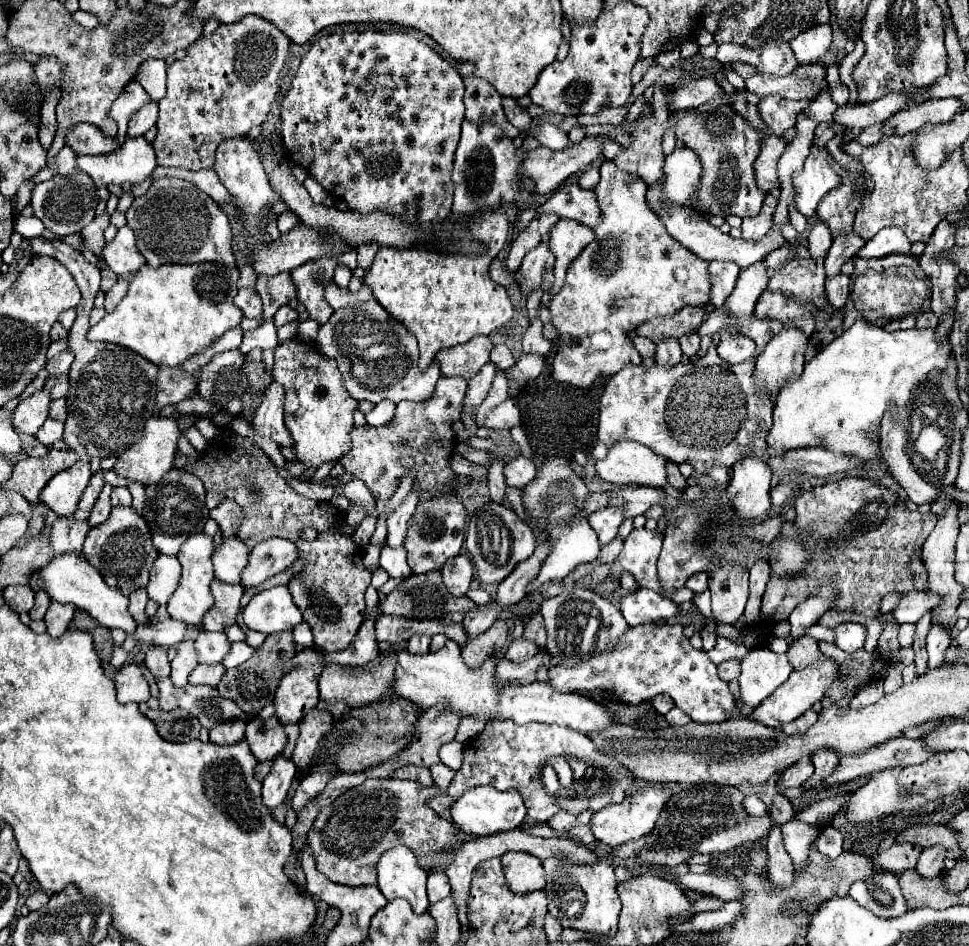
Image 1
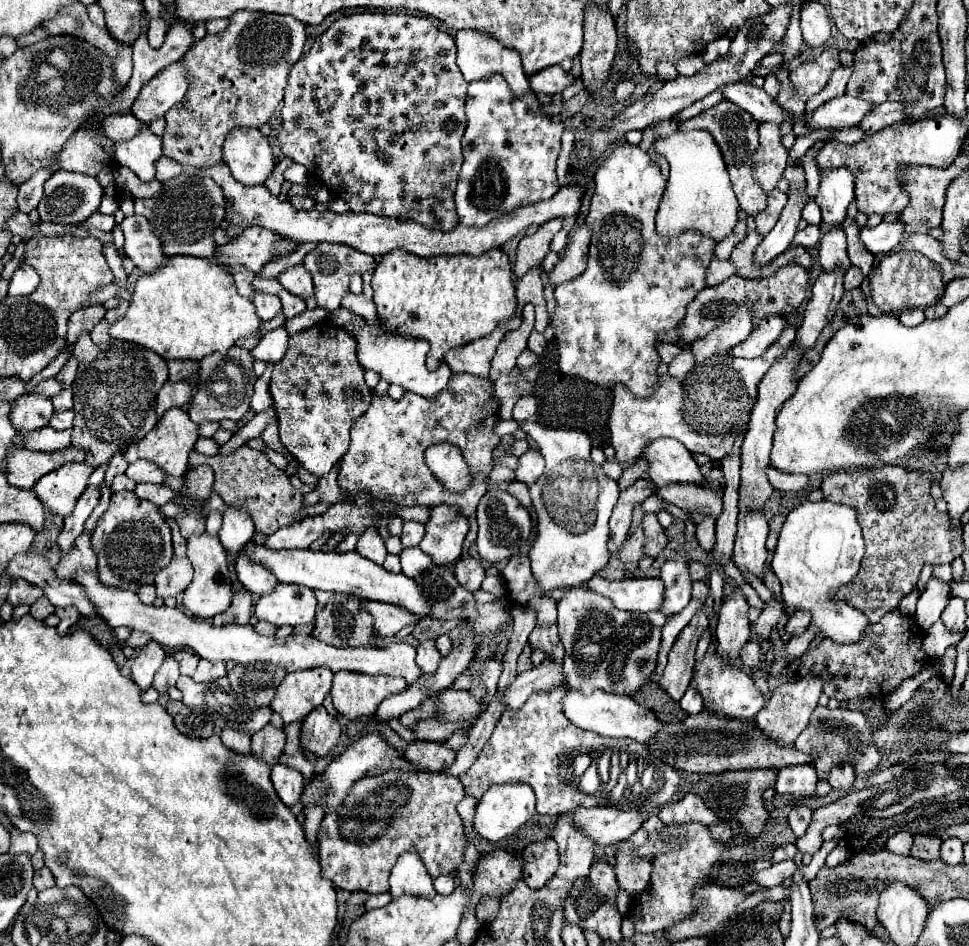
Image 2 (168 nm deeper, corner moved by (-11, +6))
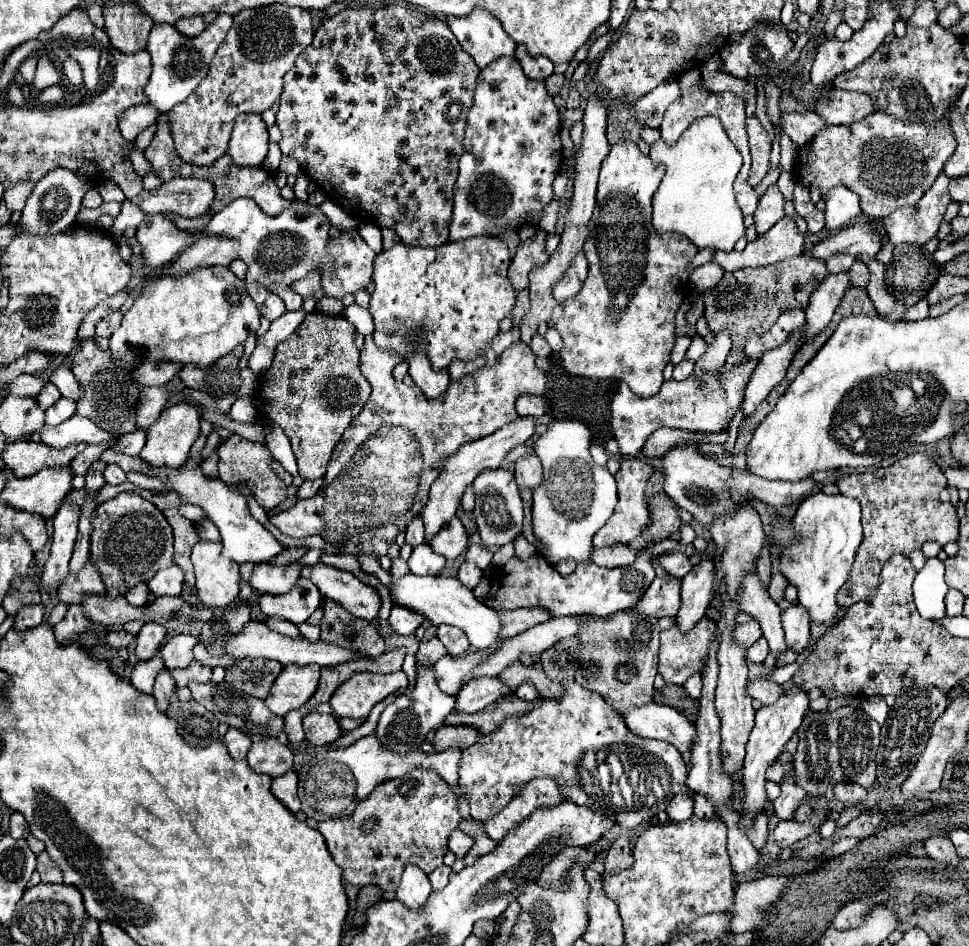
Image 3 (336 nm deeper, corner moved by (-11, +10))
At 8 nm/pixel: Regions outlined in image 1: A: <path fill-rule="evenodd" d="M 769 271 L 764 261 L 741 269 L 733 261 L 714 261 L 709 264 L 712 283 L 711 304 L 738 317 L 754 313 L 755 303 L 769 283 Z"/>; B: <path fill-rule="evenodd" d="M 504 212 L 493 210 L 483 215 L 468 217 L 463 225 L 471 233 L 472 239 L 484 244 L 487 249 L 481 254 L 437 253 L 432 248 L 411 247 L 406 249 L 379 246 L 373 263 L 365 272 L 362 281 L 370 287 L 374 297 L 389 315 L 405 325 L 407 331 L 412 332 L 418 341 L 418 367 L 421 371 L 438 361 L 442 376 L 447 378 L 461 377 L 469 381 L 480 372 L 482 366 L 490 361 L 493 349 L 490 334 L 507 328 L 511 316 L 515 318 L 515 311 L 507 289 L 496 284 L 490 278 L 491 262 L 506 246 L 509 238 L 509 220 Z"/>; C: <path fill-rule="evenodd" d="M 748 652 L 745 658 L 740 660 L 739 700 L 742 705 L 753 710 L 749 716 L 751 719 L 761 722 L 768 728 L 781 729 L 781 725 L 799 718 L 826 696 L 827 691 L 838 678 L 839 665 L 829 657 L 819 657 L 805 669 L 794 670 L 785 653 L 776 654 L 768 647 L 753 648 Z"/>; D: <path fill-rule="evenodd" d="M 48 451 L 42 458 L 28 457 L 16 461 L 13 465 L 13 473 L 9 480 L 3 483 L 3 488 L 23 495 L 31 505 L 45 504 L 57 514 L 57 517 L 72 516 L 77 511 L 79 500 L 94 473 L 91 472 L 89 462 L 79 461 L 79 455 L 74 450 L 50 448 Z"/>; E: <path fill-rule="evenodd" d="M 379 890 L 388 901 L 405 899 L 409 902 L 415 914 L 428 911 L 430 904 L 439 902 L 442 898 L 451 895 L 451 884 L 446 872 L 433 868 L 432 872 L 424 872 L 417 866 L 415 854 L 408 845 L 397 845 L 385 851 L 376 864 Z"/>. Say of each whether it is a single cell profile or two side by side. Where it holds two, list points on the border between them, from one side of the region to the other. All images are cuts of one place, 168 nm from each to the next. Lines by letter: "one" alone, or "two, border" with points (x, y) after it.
A: two, border (741, 269), (734, 287), (722, 304), (723, 309)
B: two, border (488, 337), (481, 334), (476, 335), (463, 343), (441, 349), (434, 356), (434, 360)
C: two, border (792, 669), (787, 679), (753, 710)
D: two, border (78, 461), (70, 467), (59, 471), (44, 486), (40, 494), (41, 502)
E: two, border (428, 873), (426, 878), (426, 894), (430, 903)

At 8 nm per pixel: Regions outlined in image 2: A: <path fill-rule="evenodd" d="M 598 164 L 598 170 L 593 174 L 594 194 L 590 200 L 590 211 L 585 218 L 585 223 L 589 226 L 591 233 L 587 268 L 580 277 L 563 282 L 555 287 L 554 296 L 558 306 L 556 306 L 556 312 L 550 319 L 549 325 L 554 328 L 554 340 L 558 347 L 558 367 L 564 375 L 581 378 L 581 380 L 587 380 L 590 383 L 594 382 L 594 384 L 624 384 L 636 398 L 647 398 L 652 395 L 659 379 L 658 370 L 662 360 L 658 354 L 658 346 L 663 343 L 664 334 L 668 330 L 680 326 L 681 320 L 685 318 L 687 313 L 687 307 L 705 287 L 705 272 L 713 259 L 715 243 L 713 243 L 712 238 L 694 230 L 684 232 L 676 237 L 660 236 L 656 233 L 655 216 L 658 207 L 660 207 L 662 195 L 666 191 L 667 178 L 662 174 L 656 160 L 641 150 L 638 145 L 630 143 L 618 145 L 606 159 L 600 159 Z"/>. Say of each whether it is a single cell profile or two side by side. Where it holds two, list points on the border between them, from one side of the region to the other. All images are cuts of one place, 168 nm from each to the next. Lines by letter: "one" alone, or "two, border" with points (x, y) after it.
A: one

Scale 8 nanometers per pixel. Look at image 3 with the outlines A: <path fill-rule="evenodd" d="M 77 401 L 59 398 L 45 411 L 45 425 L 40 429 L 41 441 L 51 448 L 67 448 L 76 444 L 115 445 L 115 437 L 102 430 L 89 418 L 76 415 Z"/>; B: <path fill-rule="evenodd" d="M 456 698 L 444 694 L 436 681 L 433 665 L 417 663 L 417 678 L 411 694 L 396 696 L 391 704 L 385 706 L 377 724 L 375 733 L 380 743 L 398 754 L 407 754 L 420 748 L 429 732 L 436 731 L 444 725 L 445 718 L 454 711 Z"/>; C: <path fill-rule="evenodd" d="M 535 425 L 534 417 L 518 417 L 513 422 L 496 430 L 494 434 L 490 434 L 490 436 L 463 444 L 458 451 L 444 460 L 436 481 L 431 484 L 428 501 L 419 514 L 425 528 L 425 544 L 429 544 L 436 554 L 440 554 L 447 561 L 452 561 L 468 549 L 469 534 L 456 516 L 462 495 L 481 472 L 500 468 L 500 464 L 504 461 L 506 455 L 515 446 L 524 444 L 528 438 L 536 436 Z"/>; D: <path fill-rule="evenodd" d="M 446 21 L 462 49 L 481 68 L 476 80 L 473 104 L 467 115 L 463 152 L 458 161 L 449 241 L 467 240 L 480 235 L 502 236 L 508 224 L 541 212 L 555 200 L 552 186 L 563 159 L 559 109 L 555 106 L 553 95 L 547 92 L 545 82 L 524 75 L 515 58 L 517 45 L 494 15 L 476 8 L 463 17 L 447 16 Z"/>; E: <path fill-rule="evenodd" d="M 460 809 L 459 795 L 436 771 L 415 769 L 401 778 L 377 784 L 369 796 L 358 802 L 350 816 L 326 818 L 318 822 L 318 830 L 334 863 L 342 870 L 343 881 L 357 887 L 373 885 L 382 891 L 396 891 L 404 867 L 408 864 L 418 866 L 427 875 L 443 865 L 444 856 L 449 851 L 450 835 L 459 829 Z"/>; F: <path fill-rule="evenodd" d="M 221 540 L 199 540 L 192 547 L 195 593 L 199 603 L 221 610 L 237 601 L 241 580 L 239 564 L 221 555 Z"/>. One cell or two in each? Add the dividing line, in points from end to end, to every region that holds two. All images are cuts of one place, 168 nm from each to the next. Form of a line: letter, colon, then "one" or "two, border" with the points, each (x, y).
A: two, border (74, 414), (55, 425), (45, 425)
B: one
C: two, border (455, 516), (431, 538), (429, 543)
D: two, border (514, 57), (499, 56), (481, 69)
E: one
F: one

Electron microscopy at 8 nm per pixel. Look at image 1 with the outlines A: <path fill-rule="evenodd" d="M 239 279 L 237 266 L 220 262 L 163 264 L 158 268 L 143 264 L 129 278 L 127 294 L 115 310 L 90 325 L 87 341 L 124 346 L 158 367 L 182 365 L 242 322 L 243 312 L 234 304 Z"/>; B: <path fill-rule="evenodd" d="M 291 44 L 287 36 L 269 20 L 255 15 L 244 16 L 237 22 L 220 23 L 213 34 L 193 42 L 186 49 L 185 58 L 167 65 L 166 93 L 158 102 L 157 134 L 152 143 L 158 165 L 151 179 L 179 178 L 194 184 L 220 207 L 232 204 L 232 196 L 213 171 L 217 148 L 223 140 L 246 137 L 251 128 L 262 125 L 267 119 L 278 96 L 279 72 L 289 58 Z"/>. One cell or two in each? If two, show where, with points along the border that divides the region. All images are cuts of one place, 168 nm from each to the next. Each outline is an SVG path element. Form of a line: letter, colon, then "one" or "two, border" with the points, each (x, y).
A: one
B: two, border (157, 165), (183, 167), (190, 170), (202, 170), (208, 167), (212, 169)

